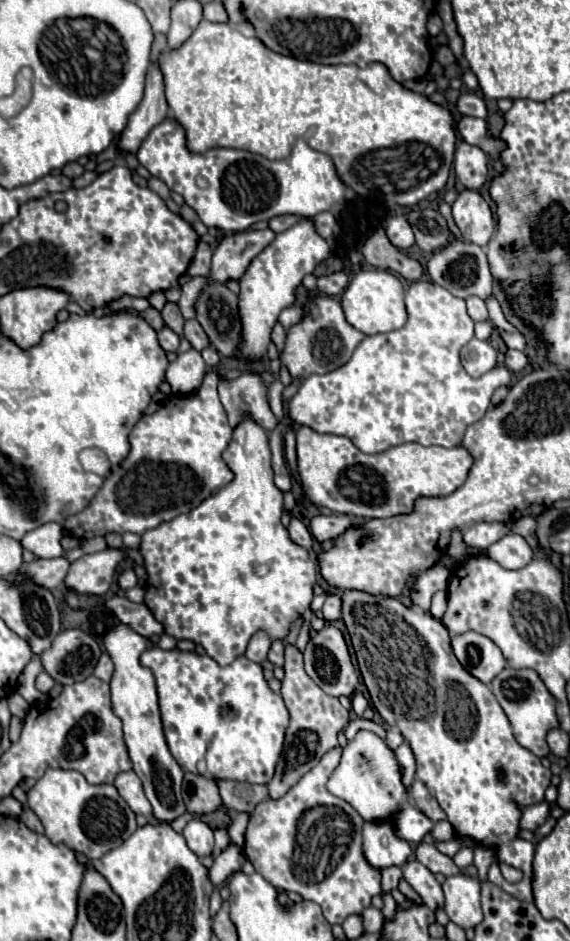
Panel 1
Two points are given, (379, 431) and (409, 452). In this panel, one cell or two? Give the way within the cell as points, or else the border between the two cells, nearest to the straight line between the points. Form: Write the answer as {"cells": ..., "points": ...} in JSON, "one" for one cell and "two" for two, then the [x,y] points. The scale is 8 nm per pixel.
{"cells":"two","points":[[325,434],[348,437],[358,449],[367,454],[382,453],[382,451],[387,451],[390,447],[409,442],[447,448],[457,447],[462,444]]}

